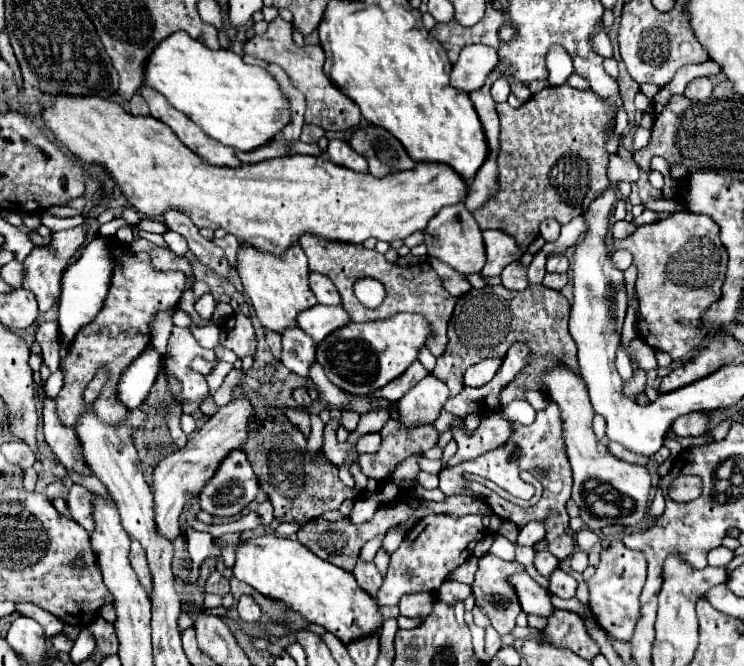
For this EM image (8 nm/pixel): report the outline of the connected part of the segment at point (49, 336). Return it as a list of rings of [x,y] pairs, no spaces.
[[[57,321],[42,322],[35,334],[35,340],[41,345],[44,354],[44,364],[48,366],[50,372],[56,372],[60,363],[58,328]]]

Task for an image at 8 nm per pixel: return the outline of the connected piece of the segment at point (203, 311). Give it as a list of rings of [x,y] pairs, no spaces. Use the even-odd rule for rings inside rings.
[[[202,295],[201,298],[194,304],[195,310],[202,319],[210,320],[217,302],[212,295]]]

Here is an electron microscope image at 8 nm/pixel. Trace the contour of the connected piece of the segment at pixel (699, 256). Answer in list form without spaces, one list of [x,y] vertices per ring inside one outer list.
[[[674,212],[666,220],[638,226],[628,238],[614,240],[616,250],[628,250],[638,268],[636,332],[654,350],[666,352],[672,360],[684,358],[704,340],[698,322],[704,310],[720,298],[728,254],[718,236],[718,226],[702,214]]]

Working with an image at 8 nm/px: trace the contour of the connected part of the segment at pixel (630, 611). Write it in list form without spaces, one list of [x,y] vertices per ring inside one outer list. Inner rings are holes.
[[[612,540],[600,554],[600,566],[588,580],[590,608],[598,616],[598,624],[618,640],[630,640],[640,614],[640,592],[646,582],[646,558],[642,552],[628,550],[622,540]]]

